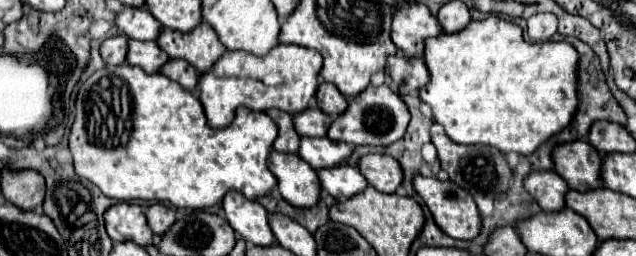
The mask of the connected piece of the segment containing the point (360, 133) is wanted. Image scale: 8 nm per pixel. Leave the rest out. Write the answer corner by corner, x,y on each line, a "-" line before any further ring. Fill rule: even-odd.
386,84
384,86
368,86
368,90
358,94
348,104
348,110
344,114
334,118
334,122
328,130
328,138
344,140
352,146
360,146
360,144
388,146
404,136
408,122
410,122
410,114
408,114
408,108
404,106
404,100
400,98
400,94
392,92

